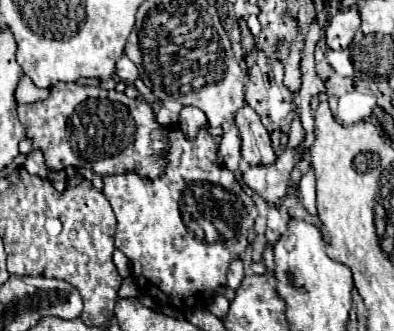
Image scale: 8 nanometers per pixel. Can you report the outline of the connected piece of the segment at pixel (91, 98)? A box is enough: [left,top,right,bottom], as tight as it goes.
[17,83,167,179]

